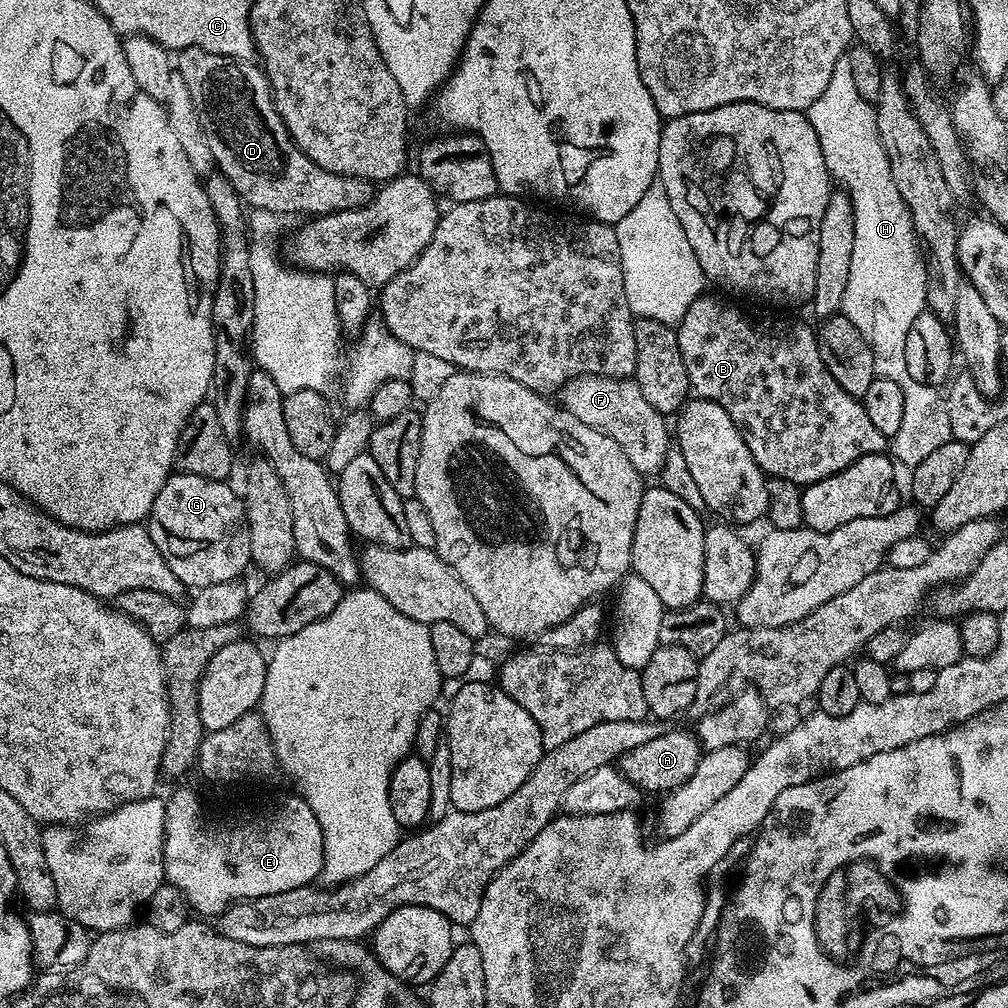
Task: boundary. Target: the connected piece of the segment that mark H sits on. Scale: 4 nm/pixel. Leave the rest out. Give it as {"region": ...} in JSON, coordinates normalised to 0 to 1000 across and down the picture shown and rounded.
{"region":[[[841,59],[831,62],[823,77],[823,85],[815,93],[815,97],[812,97],[812,101],[801,107],[800,114],[808,125],[808,133],[812,133],[822,176],[839,188],[846,202],[847,248],[843,259],[842,279],[839,280],[836,313],[841,313],[843,319],[851,323],[851,327],[855,327],[855,335],[859,335],[865,345],[870,370],[883,379],[899,379],[899,331],[903,331],[907,315],[918,309],[921,267],[918,255],[911,245],[911,235],[905,227],[905,213],[891,192],[891,185],[887,185],[883,161],[871,133],[866,104],[853,96],[851,89],[847,89],[847,77],[843,73]]]}

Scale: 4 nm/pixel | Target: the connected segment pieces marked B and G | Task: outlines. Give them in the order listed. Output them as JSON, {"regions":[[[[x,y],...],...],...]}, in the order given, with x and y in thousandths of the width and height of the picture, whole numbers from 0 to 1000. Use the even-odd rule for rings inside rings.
{"regions":[[[[696,292],[687,301],[671,325],[683,379],[691,394],[707,397],[724,411],[740,442],[744,442],[748,458],[752,458],[759,470],[801,482],[839,466],[839,462],[851,458],[851,454],[876,449],[882,443],[882,434],[876,433],[867,419],[863,419],[863,411],[859,411],[856,400],[839,391],[839,387],[827,379],[827,371],[819,367],[805,324],[802,326],[790,317],[753,317],[702,293]]],[[[176,467],[168,471],[153,494],[151,506],[145,512],[145,523],[153,542],[157,542],[180,580],[205,581],[229,576],[231,571],[226,563],[238,563],[247,555],[242,497],[228,481]]]]}

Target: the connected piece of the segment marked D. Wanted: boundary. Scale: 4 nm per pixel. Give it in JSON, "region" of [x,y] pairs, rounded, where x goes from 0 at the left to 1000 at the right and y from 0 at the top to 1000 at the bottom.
{"region":[[[199,48],[178,49],[178,51],[176,51],[173,56],[173,67],[174,67],[174,70],[178,71],[180,77],[182,77],[182,79],[185,81],[185,85],[188,85],[188,97],[192,97],[192,109],[196,109],[196,121],[200,121],[200,133],[204,133],[204,141],[208,141],[208,153],[210,154],[213,166],[218,170],[218,172],[220,172],[220,174],[222,174],[222,176],[224,176],[227,179],[227,181],[230,182],[230,184],[232,185],[232,188],[236,191],[239,199],[241,199],[243,203],[249,204],[249,202],[251,202],[251,204],[254,206],[263,206],[263,208],[266,209],[263,211],[266,211],[266,212],[274,212],[270,210],[306,210],[302,212],[313,212],[316,210],[318,211],[336,210],[337,207],[339,206],[356,206],[364,202],[365,199],[369,197],[371,193],[371,187],[370,187],[370,184],[366,182],[366,180],[359,179],[357,178],[356,175],[341,175],[340,172],[338,171],[328,171],[327,169],[323,169],[319,165],[315,165],[310,160],[310,158],[308,158],[304,154],[304,152],[302,152],[300,148],[297,147],[295,143],[293,143],[292,140],[290,140],[290,134],[286,132],[286,130],[284,129],[284,125],[280,121],[280,117],[276,114],[276,112],[274,112],[274,104],[270,102],[270,92],[266,86],[265,78],[257,77],[258,79],[246,80],[245,73],[242,72],[240,68],[238,68],[241,66],[239,66],[239,64],[235,63],[235,61],[231,60],[229,56],[221,56],[220,54],[212,54],[211,52],[205,52],[204,50],[200,50]]]}

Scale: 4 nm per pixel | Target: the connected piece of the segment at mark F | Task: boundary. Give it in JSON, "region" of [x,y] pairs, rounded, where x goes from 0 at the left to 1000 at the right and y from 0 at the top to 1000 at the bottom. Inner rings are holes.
{"region":[[[578,369],[576,373],[563,374],[555,386],[555,393],[560,408],[569,411],[573,419],[581,419],[581,423],[589,423],[589,427],[609,435],[636,472],[646,473],[646,468],[647,471],[654,469],[659,463],[665,443],[665,421],[659,418],[662,417],[660,410],[651,409],[649,403],[641,399],[630,376]]]}

